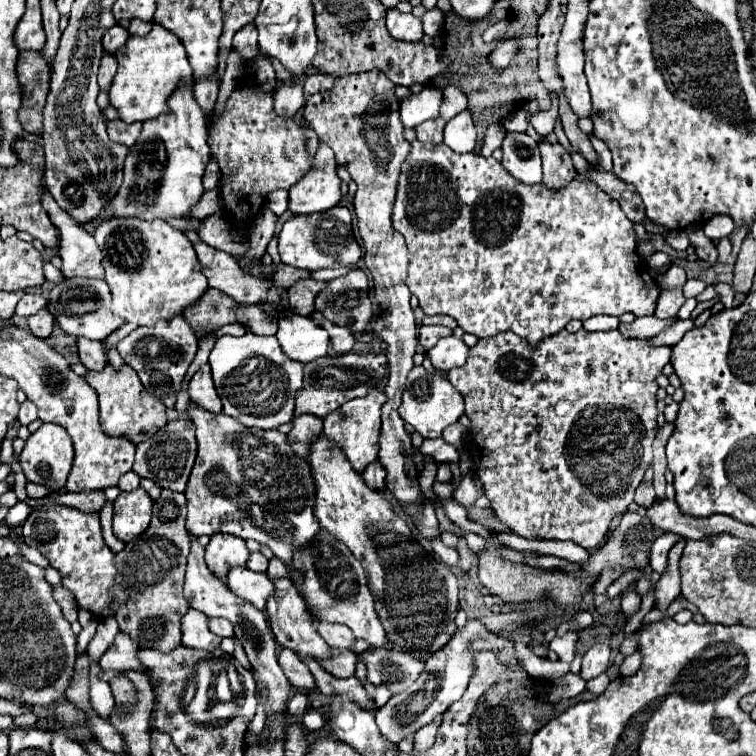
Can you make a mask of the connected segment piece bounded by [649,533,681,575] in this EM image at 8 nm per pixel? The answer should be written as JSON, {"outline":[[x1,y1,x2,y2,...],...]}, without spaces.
{"outline":[[663,533,661,537,655,539,655,543,651,547,651,563,649,563,655,573,661,575,667,569,667,553,679,539,681,537,675,533]]}

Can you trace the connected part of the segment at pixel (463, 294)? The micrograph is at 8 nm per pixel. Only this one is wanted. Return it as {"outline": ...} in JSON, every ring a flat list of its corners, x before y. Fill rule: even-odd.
{"outline":[[421,141,411,143,413,149,403,163,401,177,399,177,399,189,397,189,397,201,393,207,393,227,405,237,407,249,409,249,409,269,407,269,407,287,411,295,419,299,419,307,423,309,425,315,437,315,445,313,451,315,459,327,463,327,465,333,473,333,479,339,483,337,493,337,501,331,513,331,515,335,531,341,531,345,537,345,543,337,555,335,571,319,589,319,593,315,615,315,621,317,623,313,633,313,637,317,643,315,653,315,657,297,659,297,659,287,655,279,651,281,651,273,647,271,647,263,635,255,635,231,633,223,625,217,621,211,619,203,611,199,607,193,603,193,593,181,587,179,575,179,567,187,559,191,551,191,545,185,519,185,499,161,493,157,483,157,479,153,455,153,447,145,423,145]]}

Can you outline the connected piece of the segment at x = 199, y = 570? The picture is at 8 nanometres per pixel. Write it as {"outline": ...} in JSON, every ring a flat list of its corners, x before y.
{"outline":[[191,537,191,553,189,553,187,575,185,575,185,597,191,607,203,611,207,617,219,615,233,623,235,637,243,643,243,649,249,657,255,681,261,685,261,699,267,709,267,743,271,745,285,735,287,699,289,699,289,691,291,691,291,683,277,663,277,641,271,633,267,615,259,613,257,609,251,609,251,605,247,605,247,601,237,597,235,593,231,593,231,589,227,589,227,583,209,571,207,563,203,559,203,553,205,553,205,549,197,543,195,537]]}

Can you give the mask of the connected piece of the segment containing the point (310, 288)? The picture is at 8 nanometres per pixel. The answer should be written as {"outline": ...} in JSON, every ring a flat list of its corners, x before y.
{"outline":[[301,279,289,289,289,303,295,313,299,315,311,315,315,297,323,287,327,287,327,281,315,281,315,279]]}

